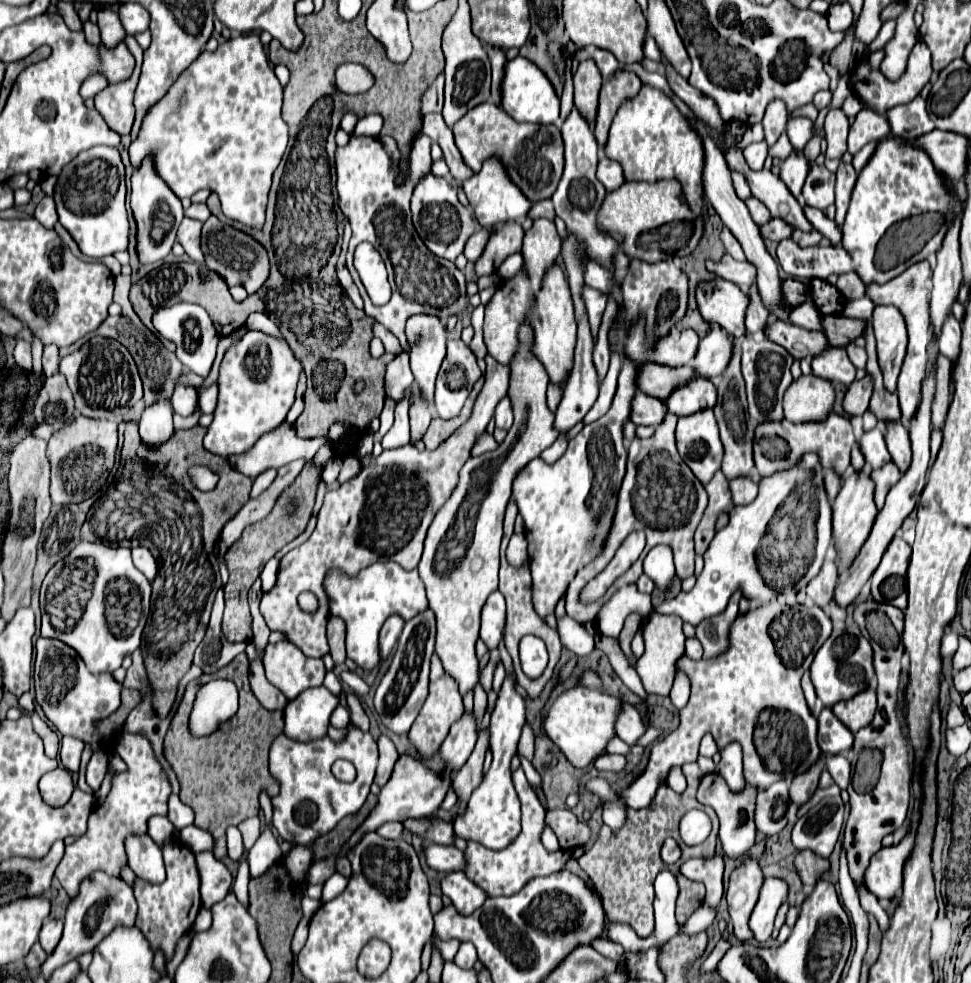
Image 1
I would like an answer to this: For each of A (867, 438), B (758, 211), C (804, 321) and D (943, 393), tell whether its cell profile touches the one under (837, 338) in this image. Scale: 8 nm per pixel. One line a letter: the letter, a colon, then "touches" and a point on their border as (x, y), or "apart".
A: apart
B: apart
C: touches (821, 322)
D: apart

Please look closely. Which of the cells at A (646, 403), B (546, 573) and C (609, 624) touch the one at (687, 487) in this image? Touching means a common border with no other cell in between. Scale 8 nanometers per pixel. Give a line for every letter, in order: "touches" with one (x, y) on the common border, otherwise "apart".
A: touches (661, 420)
B: touches (610, 522)
C: touches (611, 596)

